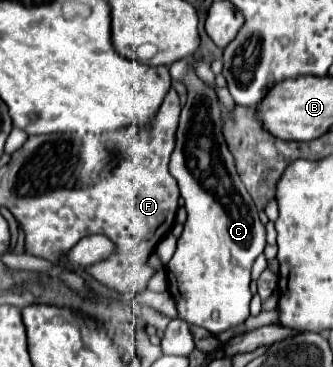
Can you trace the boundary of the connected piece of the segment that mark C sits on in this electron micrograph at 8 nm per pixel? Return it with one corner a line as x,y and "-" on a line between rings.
195,57
175,61
171,65
171,77
175,81
181,81
187,87
187,103
181,111
181,121
177,129
177,143
171,153
169,171
177,179
177,185
181,189
181,197
185,199
187,209
187,221
185,229
177,241
177,251
167,263
167,279
171,295
177,301
179,317
189,321
191,325
199,325
209,329
213,335
241,325
249,317
249,301
251,301
251,265
253,261
263,253
267,241
265,241
265,225
259,219
257,207
247,193
245,185
241,183
233,155
227,147
227,141
223,137
223,105
215,93
215,87
205,83
195,67
191,65

